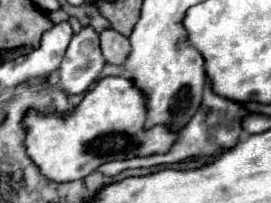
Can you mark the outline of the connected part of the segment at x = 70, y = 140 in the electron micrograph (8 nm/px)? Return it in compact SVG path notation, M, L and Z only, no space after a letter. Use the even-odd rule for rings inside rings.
M102 78L66 118L58 112L42 114L36 108L28 108L22 120L26 154L40 168L44 178L52 182L70 182L88 176L110 160L168 152L178 134L170 132L166 126L144 130L144 118L144 94L132 86L130 78Z

